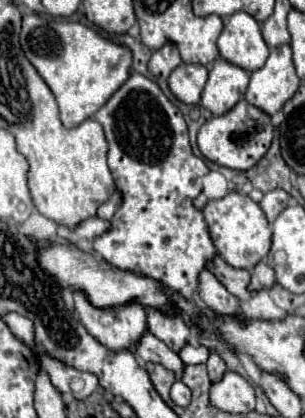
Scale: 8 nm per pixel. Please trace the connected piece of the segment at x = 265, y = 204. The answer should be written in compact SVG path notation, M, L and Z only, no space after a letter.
M279 188L271 190L271 192L267 192L263 196L263 200L259 202L259 206L263 208L269 224L273 224L273 220L279 216L279 212L283 208L287 208L287 200L289 200L289 194L285 190L279 190Z

